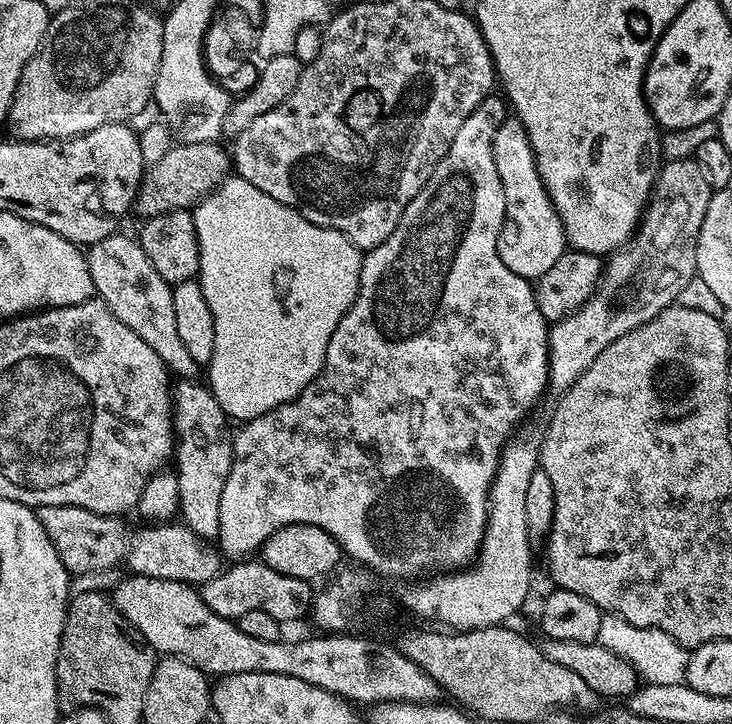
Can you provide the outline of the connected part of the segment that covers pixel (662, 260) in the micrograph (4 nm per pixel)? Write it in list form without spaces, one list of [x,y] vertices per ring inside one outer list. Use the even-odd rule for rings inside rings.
[[[695,158],[687,160],[669,160],[657,171],[656,185],[652,187],[652,195],[648,197],[648,206],[642,213],[642,219],[633,234],[622,248],[616,249],[607,257],[606,263],[603,265],[600,281],[596,283],[596,291],[593,292],[583,306],[576,312],[572,312],[563,320],[557,320],[548,329],[548,388],[556,391],[556,394],[562,394],[566,390],[570,390],[570,386],[574,386],[574,382],[583,372],[590,366],[590,362],[594,362],[594,358],[598,358],[598,354],[602,350],[606,350],[606,346],[610,346],[610,342],[614,342],[618,338],[622,338],[622,334],[630,334],[630,330],[634,330],[638,326],[642,326],[646,322],[650,322],[664,308],[673,307],[677,303],[676,300],[680,296],[680,291],[687,286],[691,280],[697,279],[696,274],[696,247],[698,246],[698,238],[702,230],[702,222],[706,218],[706,210],[708,203],[712,201],[714,189],[712,183],[706,178],[706,174],[702,170],[702,166],[698,166]]]

